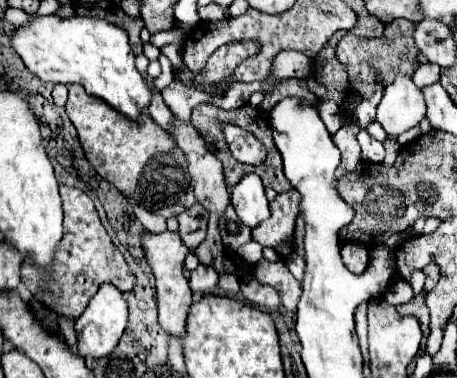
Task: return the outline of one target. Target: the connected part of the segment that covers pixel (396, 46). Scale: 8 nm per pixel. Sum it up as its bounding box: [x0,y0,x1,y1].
[337,20,419,98]

